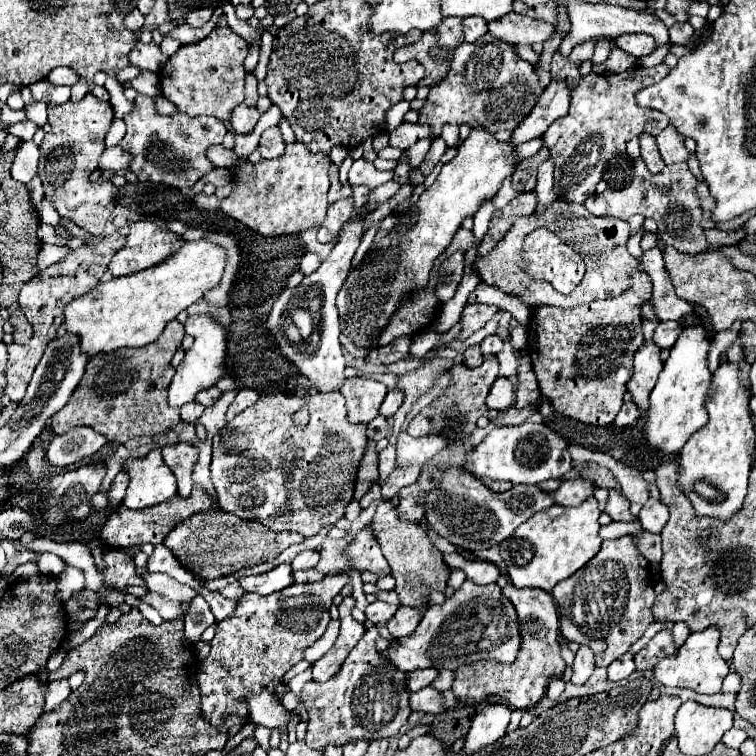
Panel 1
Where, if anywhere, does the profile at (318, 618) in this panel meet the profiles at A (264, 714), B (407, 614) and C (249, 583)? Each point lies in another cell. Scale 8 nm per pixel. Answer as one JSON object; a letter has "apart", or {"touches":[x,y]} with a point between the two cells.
{"A":{"touches":[247,700]},"B":"apart","C":{"touches":[270,593]}}

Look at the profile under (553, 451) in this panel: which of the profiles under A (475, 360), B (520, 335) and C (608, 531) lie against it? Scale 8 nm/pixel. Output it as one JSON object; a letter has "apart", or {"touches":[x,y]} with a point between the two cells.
{"A":"apart","B":"apart","C":"apart"}

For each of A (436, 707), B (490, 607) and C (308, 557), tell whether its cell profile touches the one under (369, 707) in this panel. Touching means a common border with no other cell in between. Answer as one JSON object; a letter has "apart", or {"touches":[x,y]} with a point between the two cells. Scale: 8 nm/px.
{"A":{"touches":[409,702]},"B":{"touches":[392,665]},"C":"apart"}

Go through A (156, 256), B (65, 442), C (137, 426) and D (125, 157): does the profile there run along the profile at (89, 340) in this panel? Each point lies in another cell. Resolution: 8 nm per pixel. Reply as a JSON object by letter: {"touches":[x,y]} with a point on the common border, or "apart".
{"A":{"touches":[152,266]},"B":"apart","C":{"touches":[135,347]},"D":"apart"}

